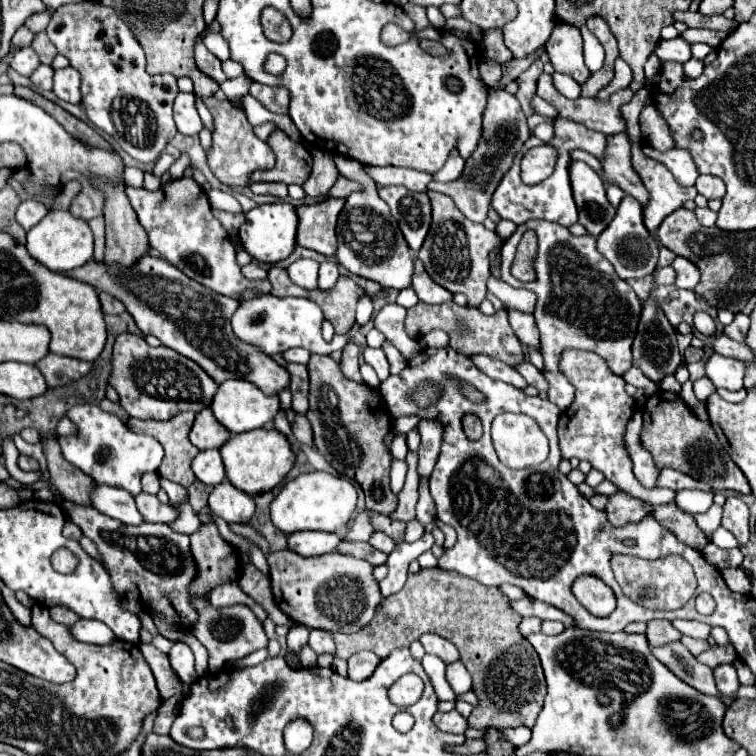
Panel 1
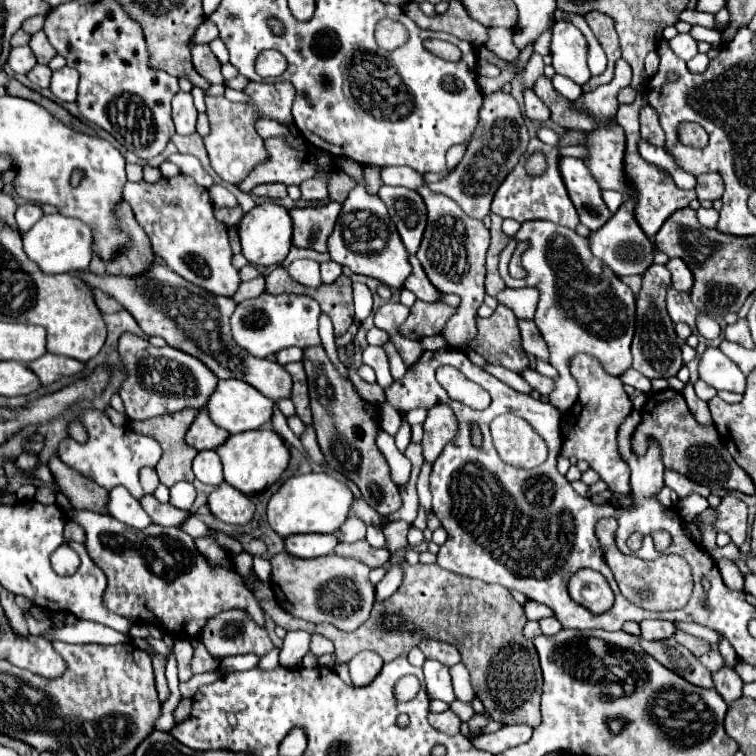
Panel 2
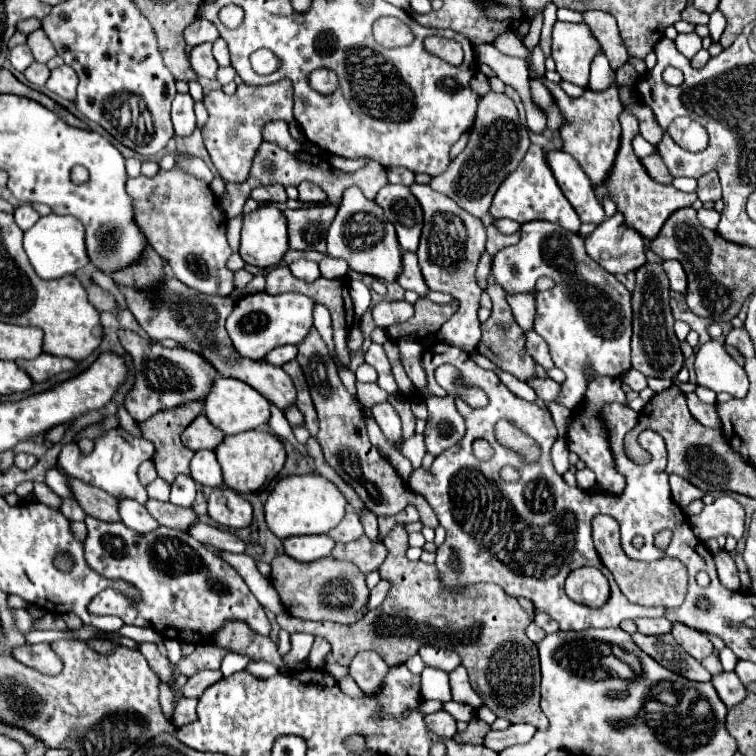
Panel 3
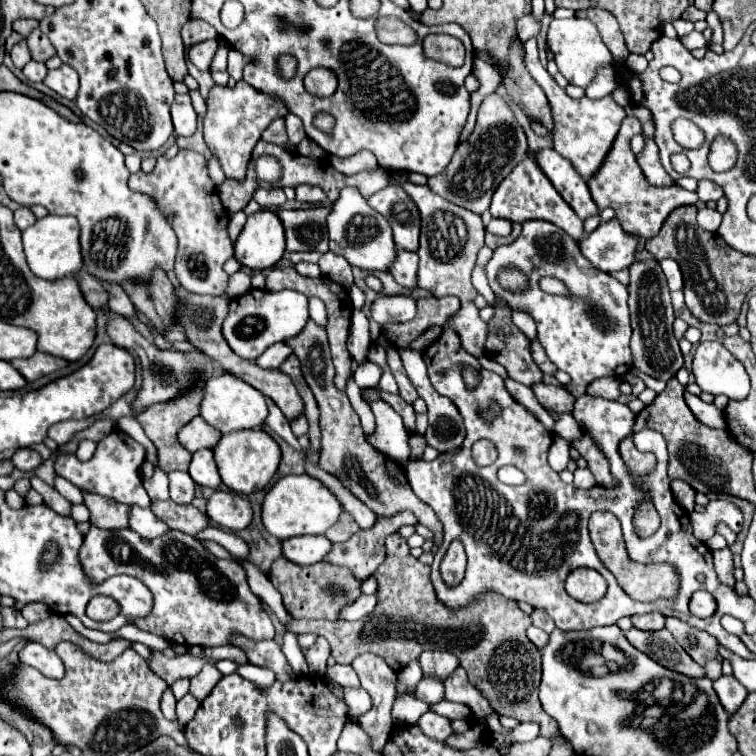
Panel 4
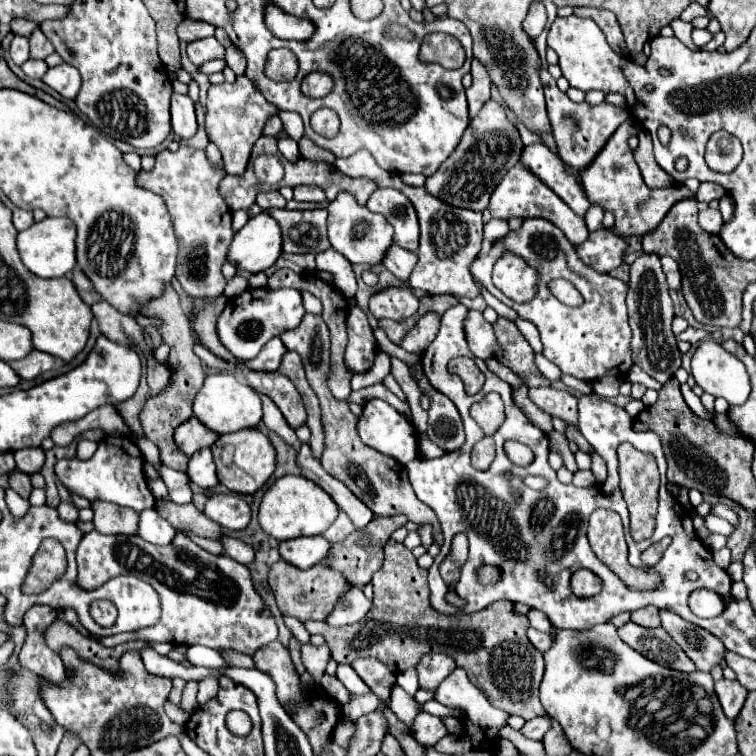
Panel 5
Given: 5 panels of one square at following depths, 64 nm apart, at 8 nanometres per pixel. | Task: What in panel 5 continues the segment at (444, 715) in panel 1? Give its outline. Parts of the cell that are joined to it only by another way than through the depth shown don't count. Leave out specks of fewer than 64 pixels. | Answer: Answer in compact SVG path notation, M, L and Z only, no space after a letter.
M420 712L420 714L414 718L414 722L412 722L412 726L410 726L410 732L412 732L414 740L416 740L418 744L426 746L426 748L434 746L442 736L448 734L448 730L444 728L442 720L436 718L436 716L430 716L430 714L426 714L426 712Z

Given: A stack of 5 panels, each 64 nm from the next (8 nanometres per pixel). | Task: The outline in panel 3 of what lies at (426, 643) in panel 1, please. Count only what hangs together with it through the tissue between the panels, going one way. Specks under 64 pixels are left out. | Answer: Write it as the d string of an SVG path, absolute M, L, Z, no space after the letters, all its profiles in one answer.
M424 646L420 648L418 652L424 660L426 666L430 668L438 668L438 670L444 670L444 672L452 672L456 666L460 666L460 656L456 652L450 652L450 650L444 650L444 648L434 648L434 646Z

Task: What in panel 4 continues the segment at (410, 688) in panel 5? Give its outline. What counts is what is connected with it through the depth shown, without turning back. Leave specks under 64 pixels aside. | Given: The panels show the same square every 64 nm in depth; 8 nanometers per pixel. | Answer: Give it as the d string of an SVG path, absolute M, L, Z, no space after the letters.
M418 662L408 664L408 668L404 668L400 672L400 684L404 684L408 688L408 692L414 692L420 680L422 680L422 672L420 672L420 664Z

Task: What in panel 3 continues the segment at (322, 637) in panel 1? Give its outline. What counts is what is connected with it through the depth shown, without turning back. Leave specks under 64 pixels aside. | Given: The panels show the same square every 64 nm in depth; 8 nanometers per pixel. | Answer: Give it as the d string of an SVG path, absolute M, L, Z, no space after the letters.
M316 638L314 646L310 650L310 656L308 656L310 668L312 670L322 670L324 668L324 658L326 658L328 652L330 652L330 644L324 638Z

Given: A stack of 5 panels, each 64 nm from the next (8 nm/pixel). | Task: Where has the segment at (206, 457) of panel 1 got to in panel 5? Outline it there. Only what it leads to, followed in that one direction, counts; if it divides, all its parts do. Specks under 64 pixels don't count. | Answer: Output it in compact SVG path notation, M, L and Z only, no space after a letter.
M202 448L200 452L196 452L190 460L188 460L188 470L186 470L188 478L198 484L200 488L214 488L218 486L218 478L216 478L216 466L212 460L212 452L210 448Z

